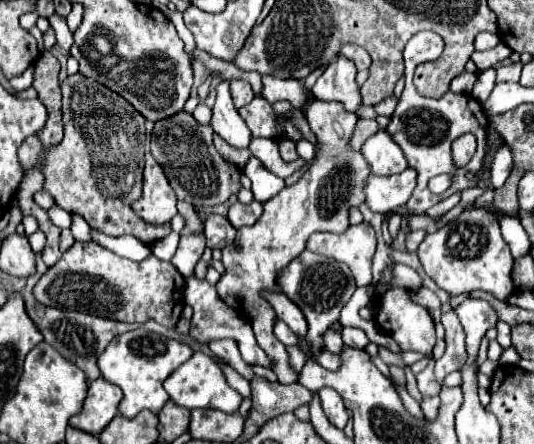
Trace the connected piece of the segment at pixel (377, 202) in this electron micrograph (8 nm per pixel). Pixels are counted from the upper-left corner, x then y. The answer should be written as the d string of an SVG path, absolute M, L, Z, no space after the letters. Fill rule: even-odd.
M407 168L397 176L367 176L365 180L365 204L379 214L387 214L393 208L407 204L413 188L415 188L417 172Z

